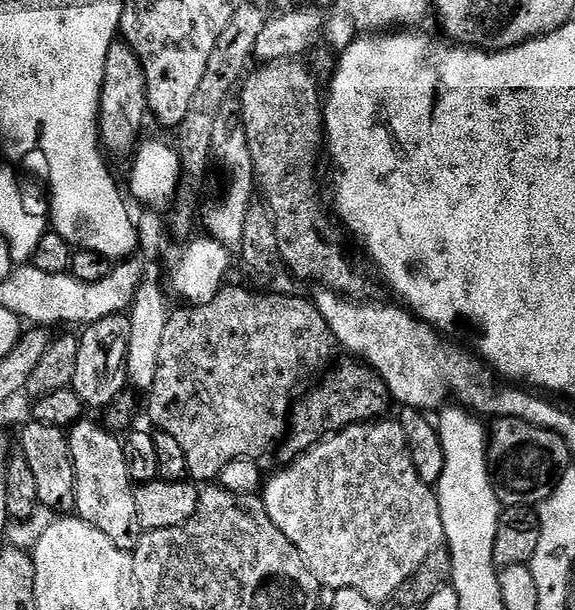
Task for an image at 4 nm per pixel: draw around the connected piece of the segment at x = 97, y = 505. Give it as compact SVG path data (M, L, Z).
M83 418L67 429L68 449L74 466L76 479L75 515L90 522L118 550L135 552L142 535L139 524L138 509L135 506L134 483L126 470L126 457L121 437L111 432L103 423Z

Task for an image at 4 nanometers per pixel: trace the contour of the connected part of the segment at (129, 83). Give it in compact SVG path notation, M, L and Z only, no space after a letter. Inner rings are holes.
M112 44L110 54L106 54L106 74L103 76L99 112L101 145L109 153L133 153L141 141L140 134L145 120L148 120L149 111L145 71L138 54L130 44Z

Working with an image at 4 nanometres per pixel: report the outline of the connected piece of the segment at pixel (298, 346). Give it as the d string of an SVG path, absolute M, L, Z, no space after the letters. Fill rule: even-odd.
M230 286L225 287L221 290L217 295L213 298L212 301L206 302L205 304L193 304L191 306L180 306L182 308L176 310L169 315L168 321L166 322L165 333L162 337L161 350L158 353L158 366L157 366L157 377L154 378L154 384L152 386L151 391L147 393L146 398L148 398L148 416L153 420L155 427L159 429L161 432L165 432L166 434L170 434L171 437L175 439L182 446L182 451L186 456L186 466L188 467L188 476L191 477L193 481L199 482L198 480L208 480L204 482L212 482L219 477L221 470L230 462L234 462L236 459L242 459L244 457L249 458L260 458L260 455L263 452L268 452L277 447L281 443L282 437L288 431L288 425L290 423L290 413L292 411L292 405L294 403L294 395L292 396L292 391L296 388L296 383L300 380L300 367L303 364L316 364L320 359L328 360L332 356L332 346L334 347L334 339L333 335L329 332L327 322L325 322L322 318L322 314L319 313L313 301L311 299L306 298L303 300L300 297L300 294L293 295L275 295L268 294L268 296L255 296L252 292L247 292L244 288L230 288Z

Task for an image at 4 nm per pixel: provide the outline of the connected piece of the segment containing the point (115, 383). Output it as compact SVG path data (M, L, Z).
M124 314L102 318L87 325L83 329L84 336L79 337L78 366L74 366L74 378L70 387L89 409L104 410L115 400L119 400L125 391L125 364L130 342L130 324L129 317Z

